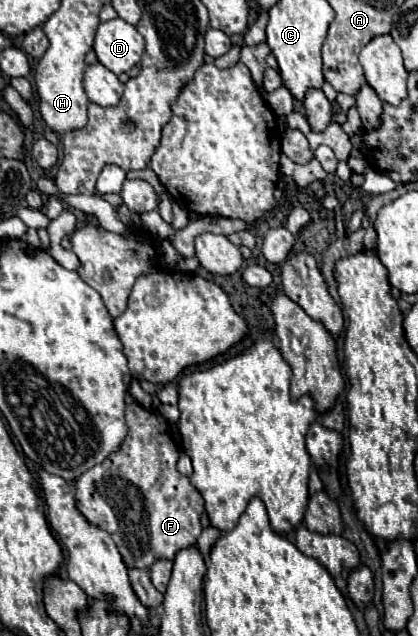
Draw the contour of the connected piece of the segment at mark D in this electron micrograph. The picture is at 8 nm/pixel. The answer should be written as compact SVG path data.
M117 17L99 25L93 49L97 61L115 75L119 75L141 61L145 41L133 25Z

